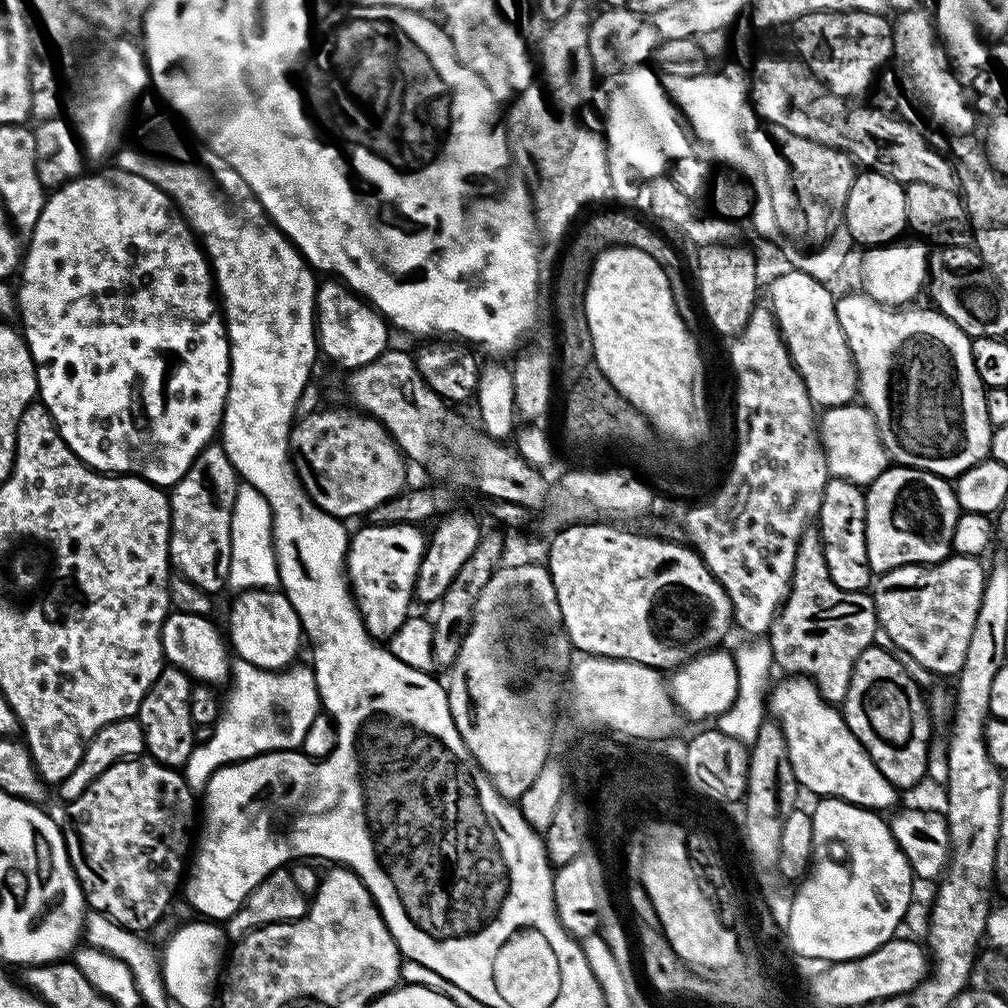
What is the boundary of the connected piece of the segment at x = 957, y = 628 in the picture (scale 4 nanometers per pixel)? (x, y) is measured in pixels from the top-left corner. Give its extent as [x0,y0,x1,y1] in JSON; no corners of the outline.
[870,554,986,676]

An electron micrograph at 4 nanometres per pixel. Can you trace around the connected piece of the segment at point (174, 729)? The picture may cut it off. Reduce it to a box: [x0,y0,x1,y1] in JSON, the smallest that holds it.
[138,666,197,769]

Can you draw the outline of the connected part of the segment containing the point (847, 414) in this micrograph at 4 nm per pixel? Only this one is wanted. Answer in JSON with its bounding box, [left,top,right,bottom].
[820,406,890,486]

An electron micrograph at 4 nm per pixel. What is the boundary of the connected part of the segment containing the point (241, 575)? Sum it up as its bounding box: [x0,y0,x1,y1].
[228,482,280,590]

